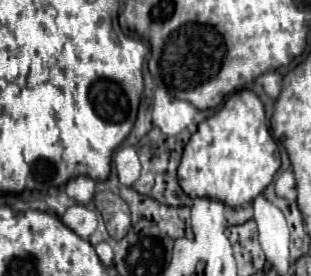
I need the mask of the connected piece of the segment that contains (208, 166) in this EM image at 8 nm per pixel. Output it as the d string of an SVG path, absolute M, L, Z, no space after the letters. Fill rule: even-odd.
M242 89L232 93L220 111L198 125L198 131L184 147L178 181L192 199L208 197L236 207L260 195L272 183L278 169L280 153L266 127L264 105L254 91Z

